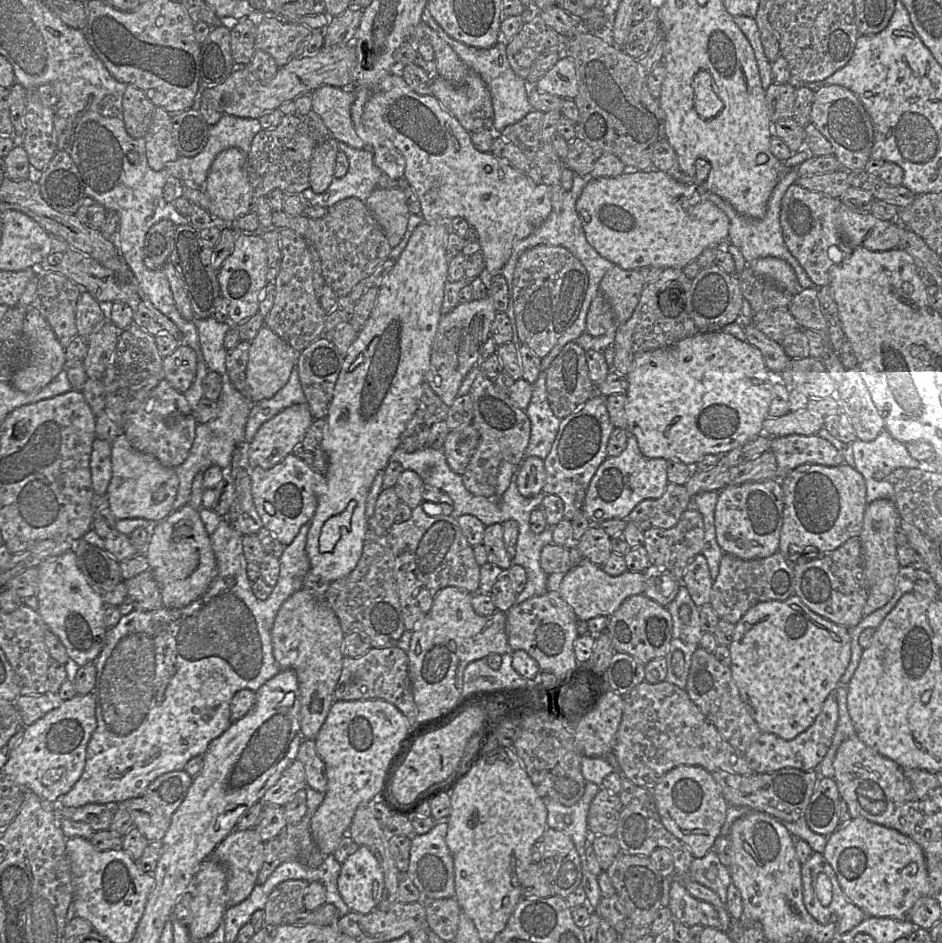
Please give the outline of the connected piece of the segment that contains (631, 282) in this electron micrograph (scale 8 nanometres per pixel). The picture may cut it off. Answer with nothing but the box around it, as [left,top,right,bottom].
[599,265,645,324]

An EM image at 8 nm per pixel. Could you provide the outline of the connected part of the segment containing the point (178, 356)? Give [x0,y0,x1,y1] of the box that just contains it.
[163,344,197,393]

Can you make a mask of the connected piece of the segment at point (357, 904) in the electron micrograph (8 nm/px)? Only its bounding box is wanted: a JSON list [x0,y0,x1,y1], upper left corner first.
[337,845,384,914]

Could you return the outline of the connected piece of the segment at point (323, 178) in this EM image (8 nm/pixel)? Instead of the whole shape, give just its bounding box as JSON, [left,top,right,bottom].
[309,137,340,194]

